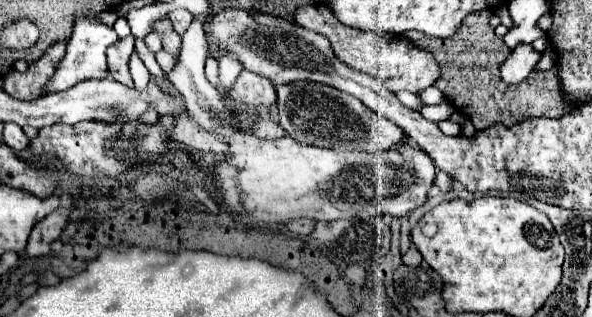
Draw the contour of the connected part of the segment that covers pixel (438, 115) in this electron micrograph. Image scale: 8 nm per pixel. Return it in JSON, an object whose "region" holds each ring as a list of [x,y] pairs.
{"region":[[[443,101],[443,103],[439,103],[439,105],[425,105],[420,112],[431,113],[431,121],[433,121],[433,123],[439,123],[439,121],[447,119],[453,111],[455,111],[453,105],[449,105],[447,101]]]}

